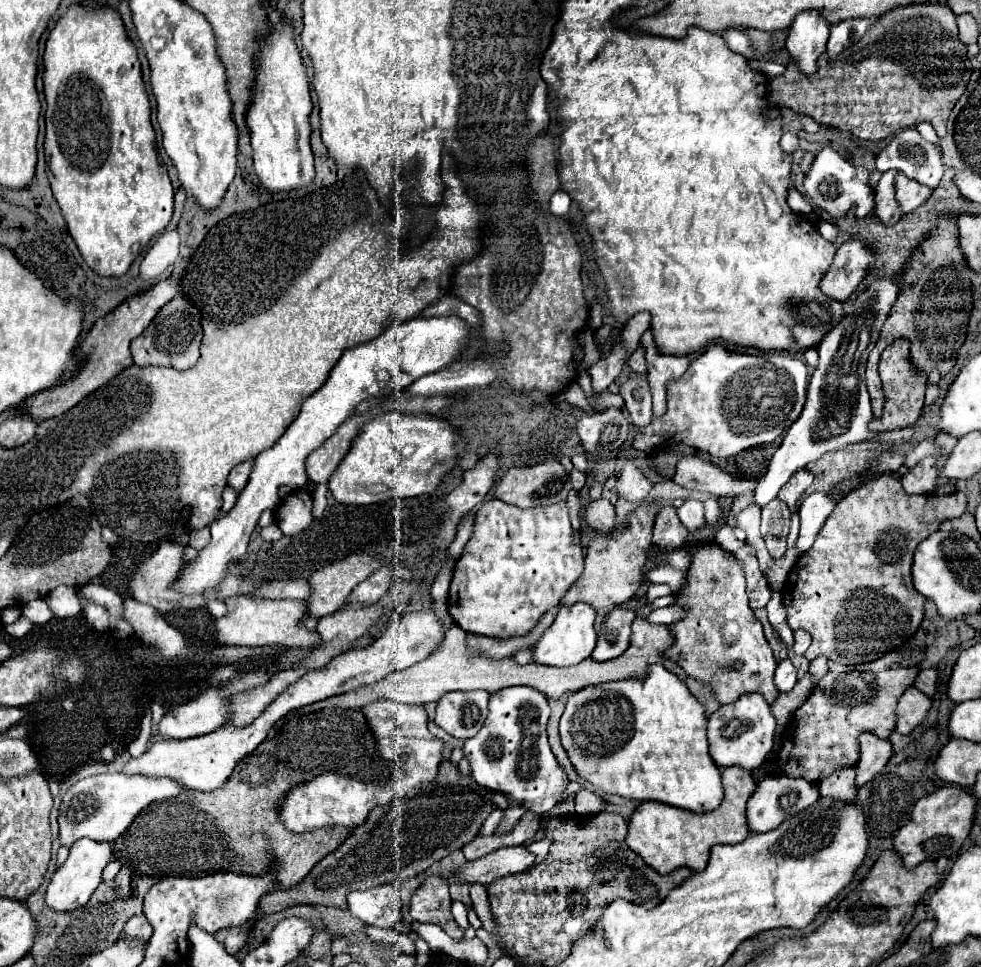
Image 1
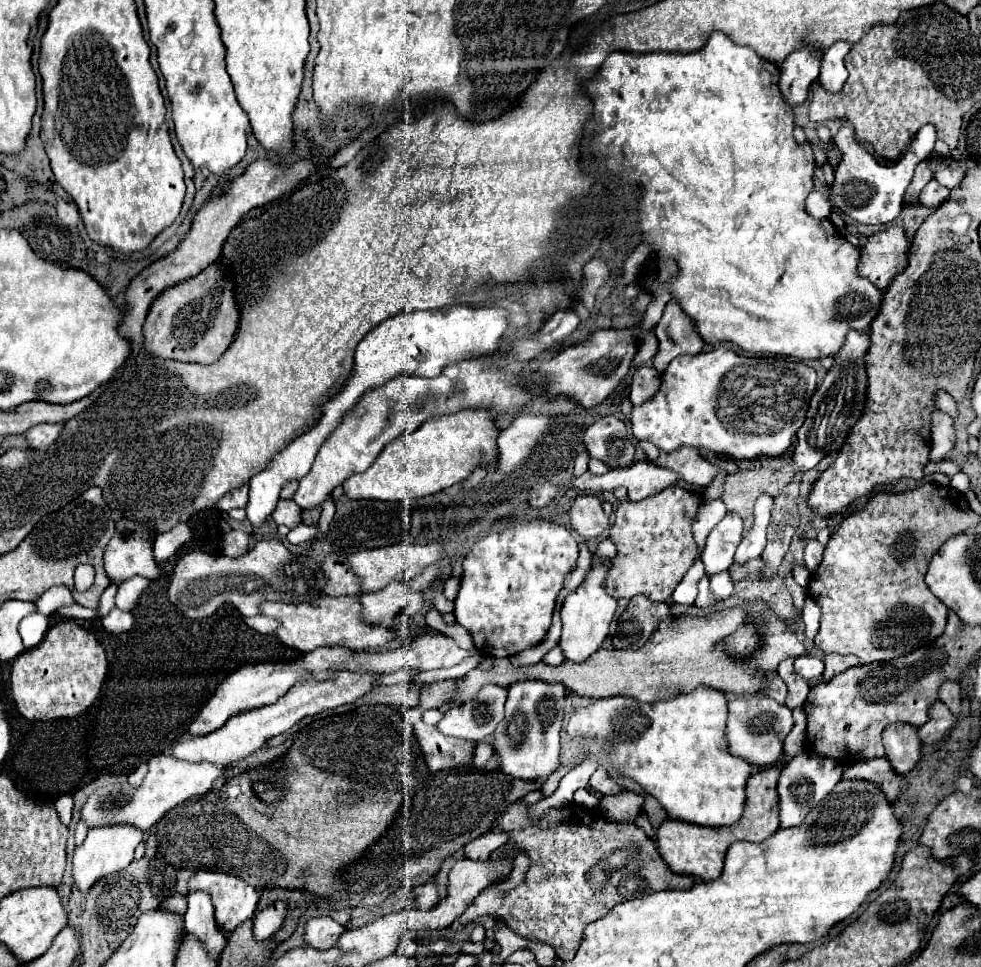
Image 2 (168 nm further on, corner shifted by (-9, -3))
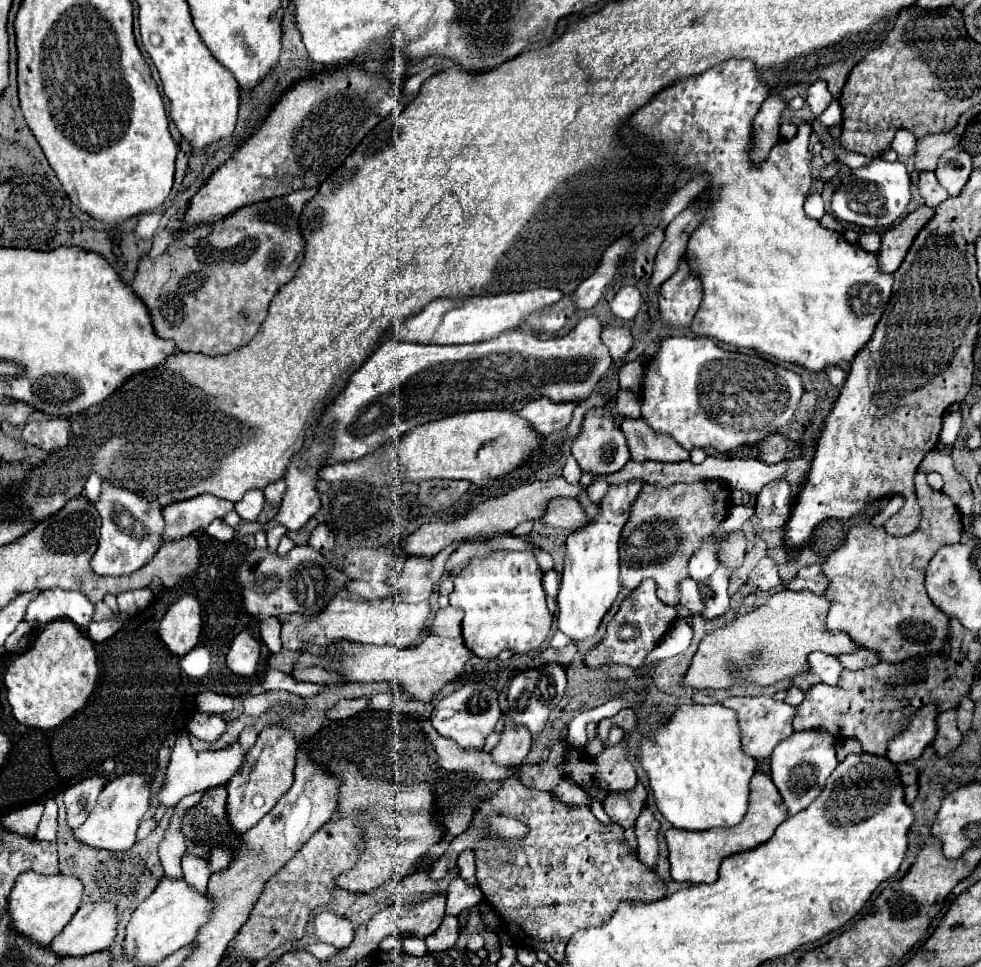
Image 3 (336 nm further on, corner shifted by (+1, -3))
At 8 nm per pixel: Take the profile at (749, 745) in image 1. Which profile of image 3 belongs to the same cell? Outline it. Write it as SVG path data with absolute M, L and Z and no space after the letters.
M729 697L723 701L723 705L737 713L737 723L741 729L741 747L749 757L767 759L775 745L793 733L791 719L795 707L783 701L775 701L771 697Z

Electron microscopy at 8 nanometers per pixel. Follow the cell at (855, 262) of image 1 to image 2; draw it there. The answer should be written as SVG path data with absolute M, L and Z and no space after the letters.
M891 225L885 231L873 233L859 261L859 273L871 279L879 289L887 289L899 273L907 267L909 239L901 225Z

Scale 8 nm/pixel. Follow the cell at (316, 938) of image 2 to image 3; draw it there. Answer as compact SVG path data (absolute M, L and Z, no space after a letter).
M325 911L313 919L313 933L321 943L341 949L351 943L355 935L355 925L351 925L351 921L345 917Z

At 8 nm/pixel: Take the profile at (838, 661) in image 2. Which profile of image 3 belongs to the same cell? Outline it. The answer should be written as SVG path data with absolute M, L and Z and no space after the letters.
M867 649L837 655L837 661L839 661L839 663L845 667L845 669L851 669L851 671L857 671L857 669L871 667L871 665L879 663L879 659L875 657L875 653L871 653L871 651L867 651Z

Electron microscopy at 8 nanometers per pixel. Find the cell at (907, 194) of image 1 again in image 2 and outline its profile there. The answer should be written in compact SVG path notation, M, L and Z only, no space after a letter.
M933 179L933 181L929 181L929 183L923 187L923 191L921 191L921 195L919 195L919 201L921 201L921 205L925 205L925 207L937 209L943 201L947 201L947 197L949 197L949 189L943 187L943 185L939 185L939 183Z

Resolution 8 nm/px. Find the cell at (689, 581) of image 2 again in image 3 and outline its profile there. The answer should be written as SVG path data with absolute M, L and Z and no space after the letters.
M685 577L679 585L679 605L689 609L689 613L693 613L693 615L697 615L703 609L697 583L691 577Z

